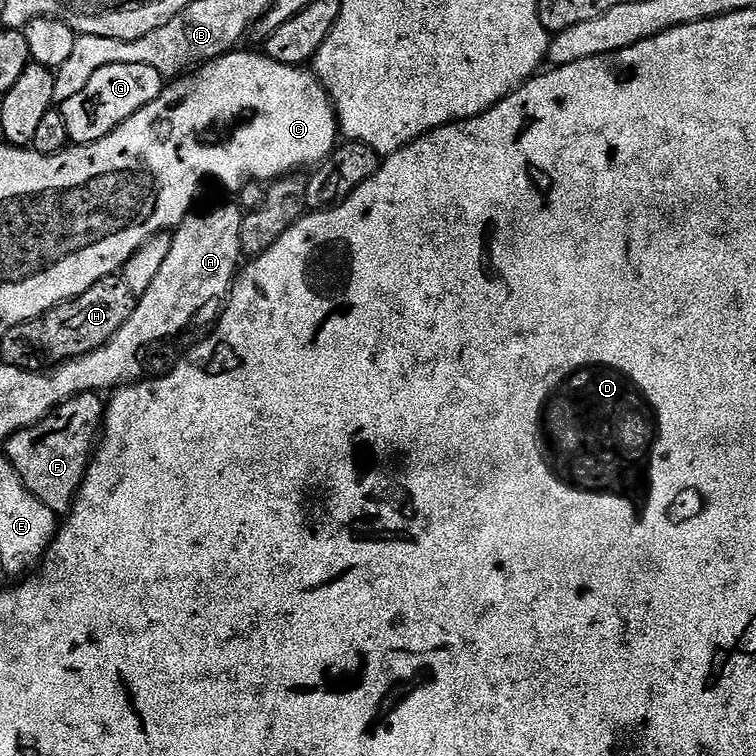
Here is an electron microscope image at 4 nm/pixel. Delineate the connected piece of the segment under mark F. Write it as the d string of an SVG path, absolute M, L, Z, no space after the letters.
M81 392L73 400L59 404L49 416L42 418L34 426L18 430L2 446L3 455L8 457L14 470L18 470L26 490L30 490L30 494L34 494L34 498L38 498L38 502L50 506L52 512L66 514L76 501L76 495L80 492L84 475L89 462L92 461L93 451L97 447L98 437L104 426L105 407L105 401L97 393Z

